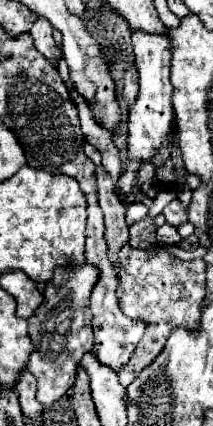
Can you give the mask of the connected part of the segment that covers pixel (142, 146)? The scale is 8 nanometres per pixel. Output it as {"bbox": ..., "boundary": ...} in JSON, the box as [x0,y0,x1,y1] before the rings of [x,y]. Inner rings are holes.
{"bbox":[117,30,173,207],"boundary":[[[135,30],[131,36],[131,42],[133,42],[135,62],[137,62],[137,72],[139,72],[139,96],[137,96],[137,102],[129,110],[129,138],[127,138],[129,162],[117,186],[129,202],[141,200],[147,207],[150,207],[154,200],[143,196],[141,190],[135,188],[135,178],[137,178],[137,170],[141,162],[149,160],[155,154],[155,150],[161,146],[161,142],[171,130],[171,122],[173,122],[173,104],[171,104],[173,84],[169,80],[171,38],[169,34],[149,34],[149,32]]]}

